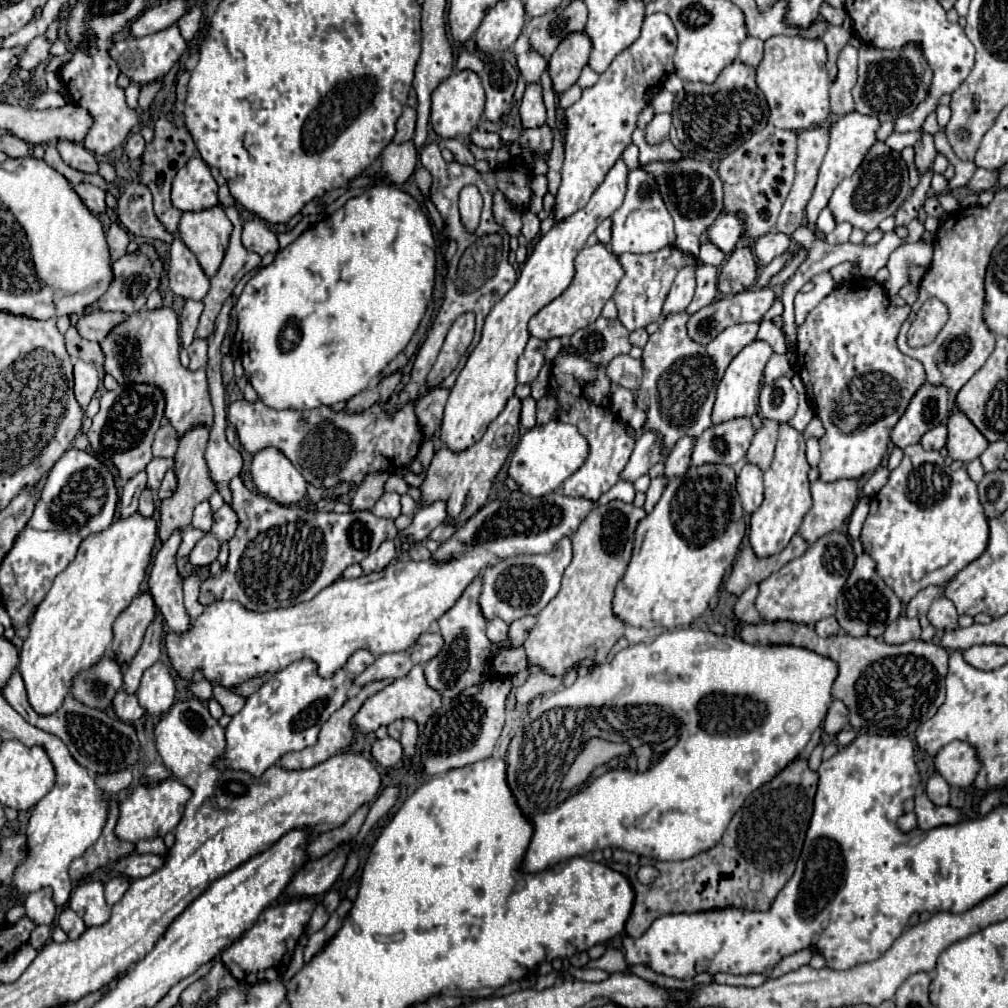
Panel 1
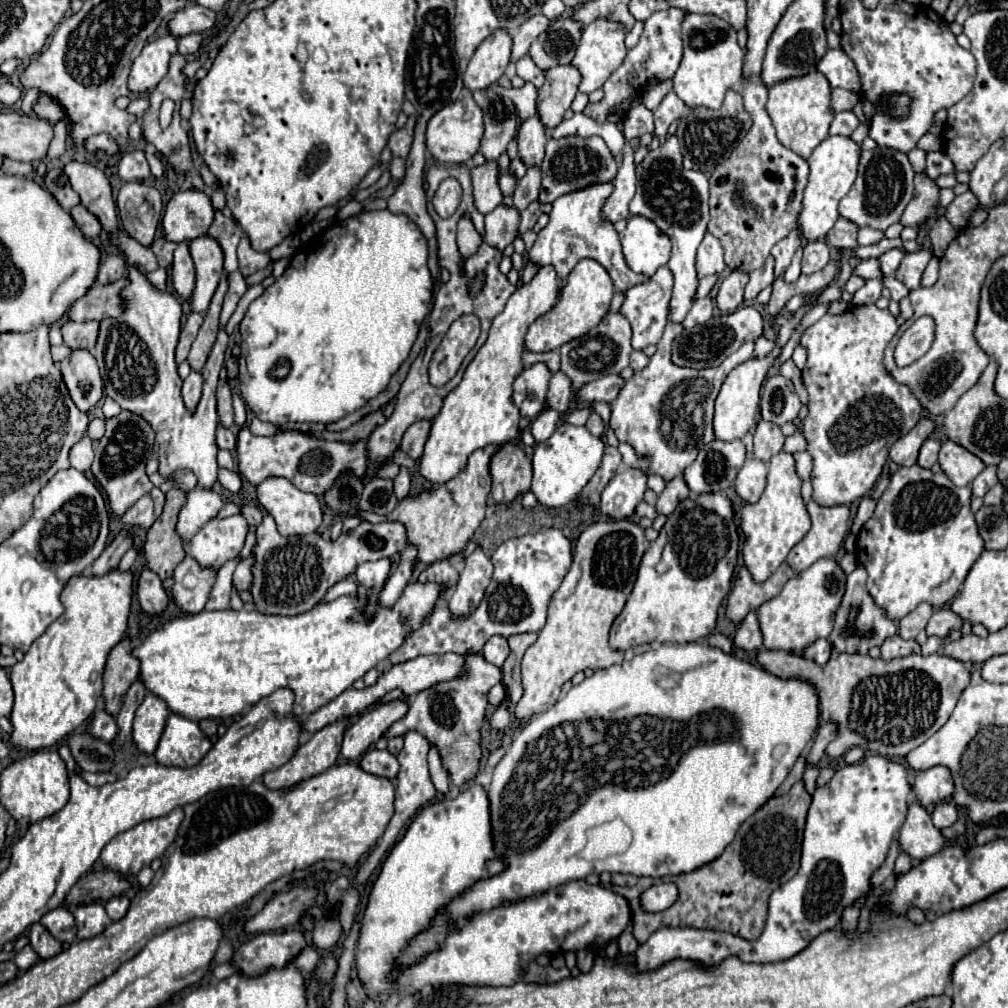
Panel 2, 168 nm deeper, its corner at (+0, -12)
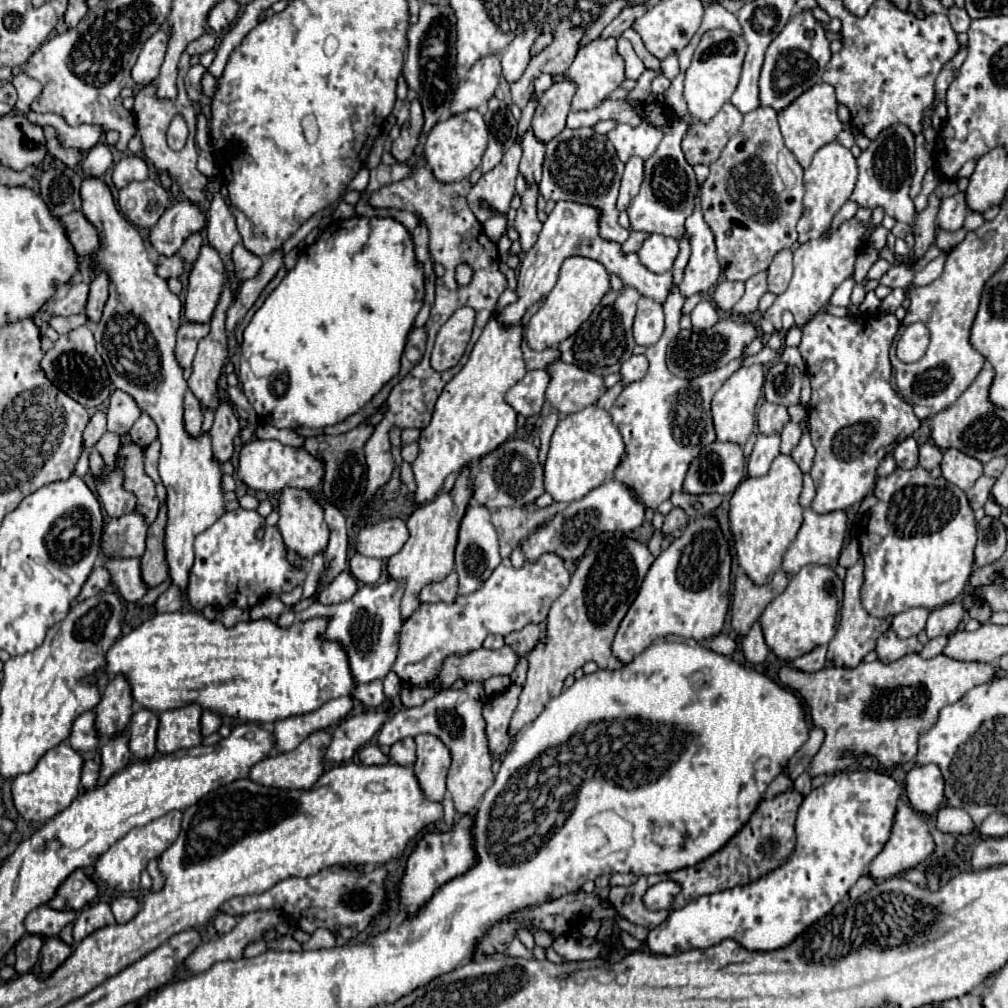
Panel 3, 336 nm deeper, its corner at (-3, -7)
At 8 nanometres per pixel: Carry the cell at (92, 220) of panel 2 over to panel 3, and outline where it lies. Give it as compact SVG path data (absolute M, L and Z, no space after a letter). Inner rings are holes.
M72 211L70 215L64 215L60 223L78 257L86 257L98 249L98 237L94 235L94 227L86 223L86 217L80 211Z

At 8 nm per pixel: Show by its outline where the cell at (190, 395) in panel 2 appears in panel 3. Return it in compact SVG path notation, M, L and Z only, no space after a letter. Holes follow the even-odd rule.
M186 391L186 399L184 399L184 429L190 437L198 437L200 435L200 427L202 427L202 407L198 403L198 399Z

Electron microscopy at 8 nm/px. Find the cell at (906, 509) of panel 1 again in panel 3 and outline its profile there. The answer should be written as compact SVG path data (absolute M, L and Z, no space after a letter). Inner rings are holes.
M916 467L880 477L874 495L876 505L858 523L864 557L862 607L874 617L892 617L912 607L932 611L952 603L964 593L974 563L976 525L964 491Z

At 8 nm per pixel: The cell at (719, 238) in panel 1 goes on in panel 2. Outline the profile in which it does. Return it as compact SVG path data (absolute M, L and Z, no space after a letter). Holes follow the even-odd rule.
M707 232L701 246L699 246L699 250L697 250L699 278L703 278L707 274L721 274L723 270L725 270L725 260L723 260L721 240Z

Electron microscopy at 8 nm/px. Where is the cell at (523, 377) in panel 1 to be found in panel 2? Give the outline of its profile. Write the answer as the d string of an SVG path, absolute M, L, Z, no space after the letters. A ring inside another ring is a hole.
M535 362L527 366L513 382L513 400L519 406L521 414L529 420L533 420L543 410L549 378L549 368L543 362Z

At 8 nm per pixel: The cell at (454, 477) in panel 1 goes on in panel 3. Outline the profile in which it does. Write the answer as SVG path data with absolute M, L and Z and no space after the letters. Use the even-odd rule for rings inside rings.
M464 467L454 489L450 493L438 493L432 501L414 509L414 513L406 519L410 539L406 545L386 561L386 573L394 581L406 581L406 591L402 597L402 619L408 619L420 607L420 591L430 585L442 581L450 571L454 571L454 547L458 539L458 519L462 519L462 511L466 511L472 499L470 491L470 467Z

